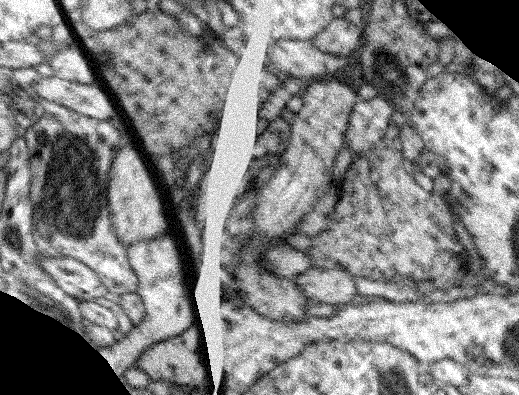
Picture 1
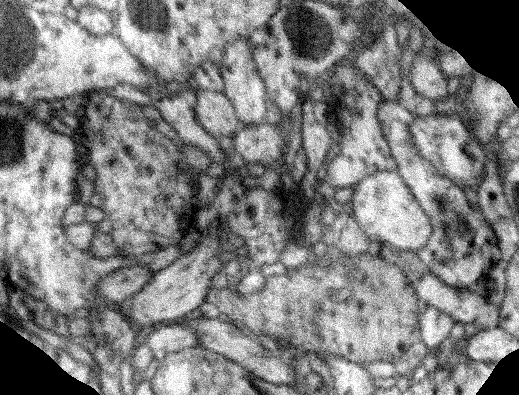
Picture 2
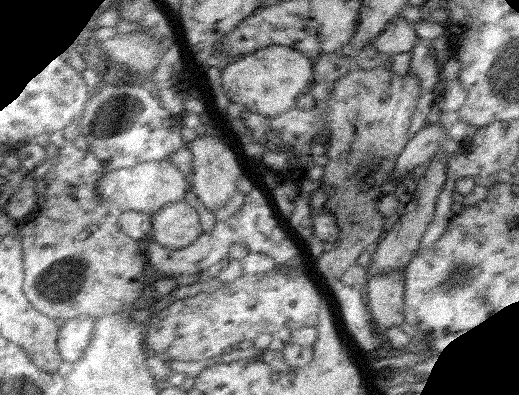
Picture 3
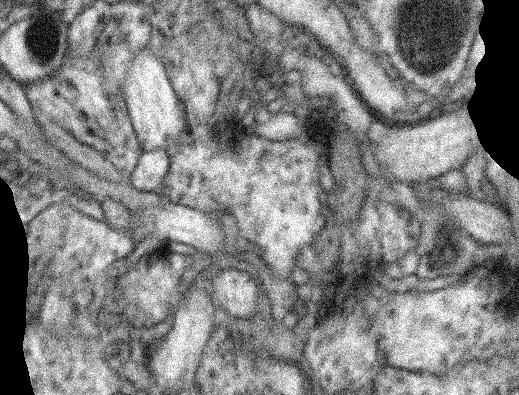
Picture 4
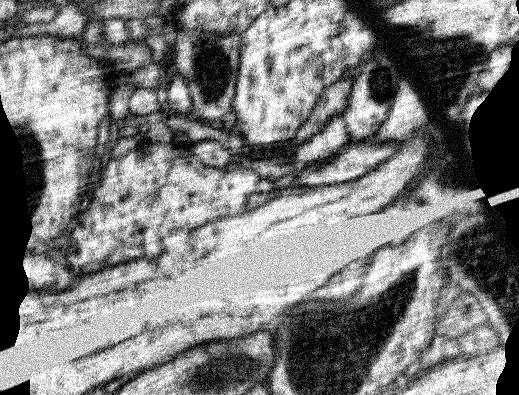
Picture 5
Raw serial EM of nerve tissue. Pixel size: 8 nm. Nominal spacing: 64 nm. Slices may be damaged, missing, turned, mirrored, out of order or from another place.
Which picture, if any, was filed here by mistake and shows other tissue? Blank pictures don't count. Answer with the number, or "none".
5

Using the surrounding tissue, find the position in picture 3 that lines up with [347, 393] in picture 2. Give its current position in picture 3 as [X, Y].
[441, 144]

